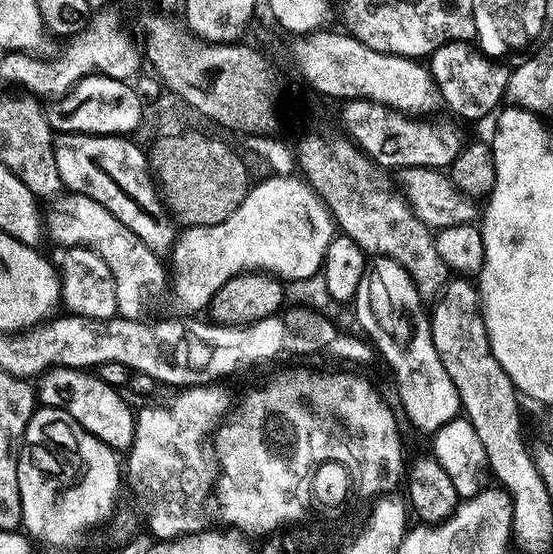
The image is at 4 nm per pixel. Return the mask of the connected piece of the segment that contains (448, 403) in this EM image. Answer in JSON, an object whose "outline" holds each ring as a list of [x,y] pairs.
{"outline":[[[375,256],[366,266],[352,308],[358,316],[359,327],[363,329],[361,332],[377,352],[378,349],[382,352],[383,359],[390,364],[398,379],[398,395],[407,419],[420,432],[433,435],[459,416],[462,400],[456,391],[456,383],[448,379],[448,371],[444,371],[444,363],[440,363],[432,339],[428,305],[422,302],[422,297],[423,290],[416,287],[400,263],[391,257]]]}

